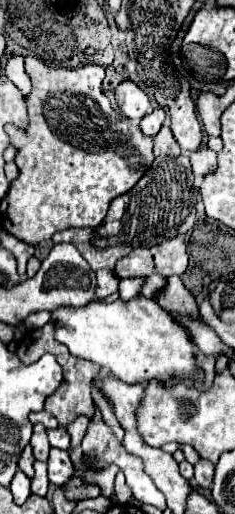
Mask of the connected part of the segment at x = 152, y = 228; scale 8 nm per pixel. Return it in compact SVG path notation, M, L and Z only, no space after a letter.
M186 154L178 158L160 156L152 162L152 168L148 168L148 172L138 180L138 184L130 192L112 200L108 216L98 228L62 230L54 234L54 244L60 242L74 244L80 250L80 254L88 260L92 270L112 268L132 248L138 248L142 244L156 244L160 240L168 240L178 234L190 232L196 220L196 208L194 208L196 202L198 202L198 190L194 190L194 174L190 168L190 158Z

